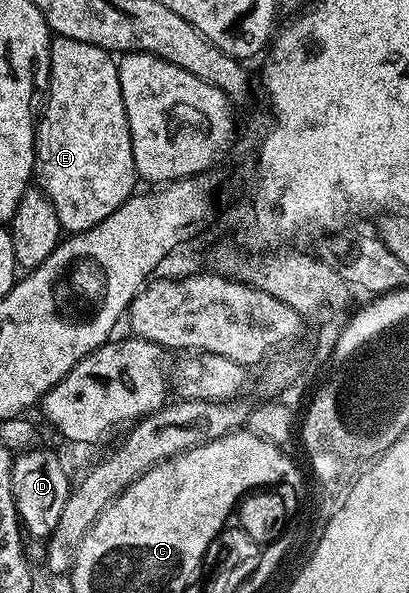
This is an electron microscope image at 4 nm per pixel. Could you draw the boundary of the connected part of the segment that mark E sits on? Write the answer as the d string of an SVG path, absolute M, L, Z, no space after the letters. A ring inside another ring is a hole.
M52 37L51 81L45 95L45 114L46 110L47 122L40 121L37 126L33 178L38 189L49 196L64 231L68 235L80 234L113 216L113 212L117 212L117 208L130 200L137 190L133 144L125 104L121 100L121 80L116 59L93 44Z

